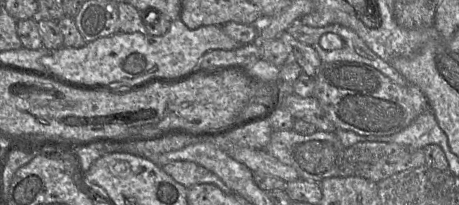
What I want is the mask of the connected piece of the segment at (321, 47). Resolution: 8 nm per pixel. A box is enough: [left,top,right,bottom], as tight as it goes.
[286,21,409,86]

